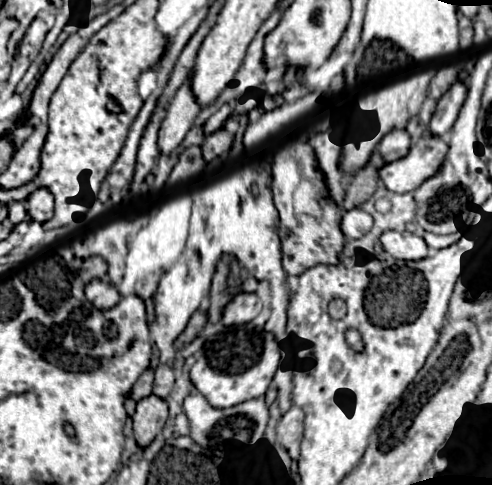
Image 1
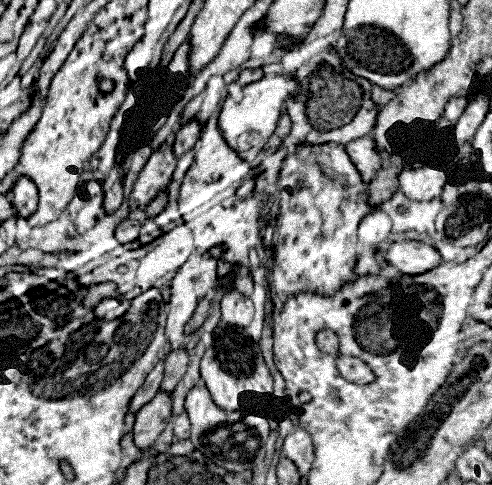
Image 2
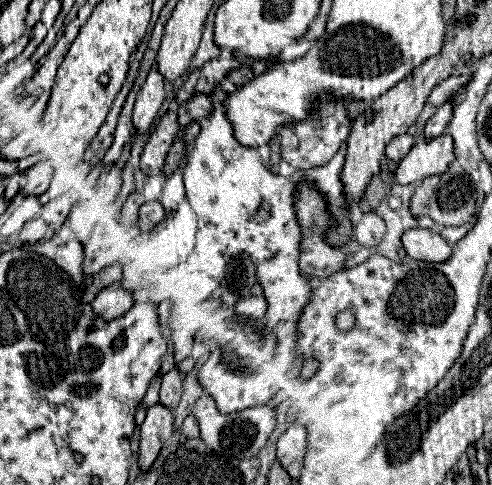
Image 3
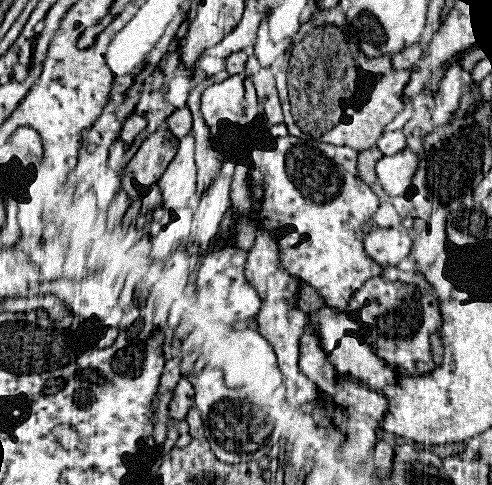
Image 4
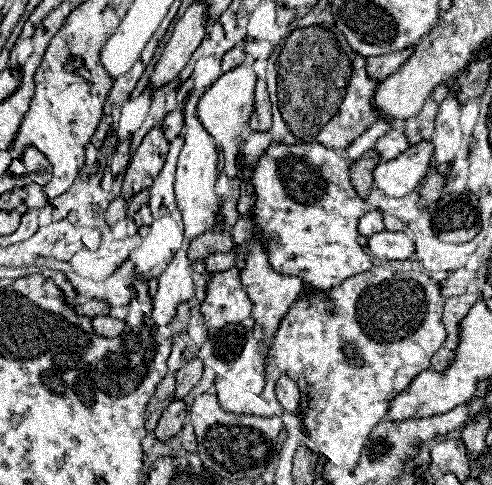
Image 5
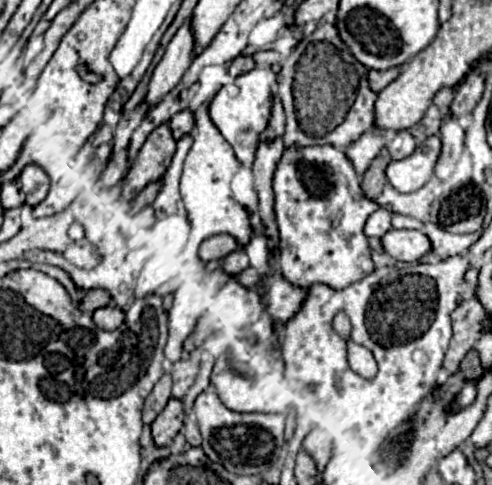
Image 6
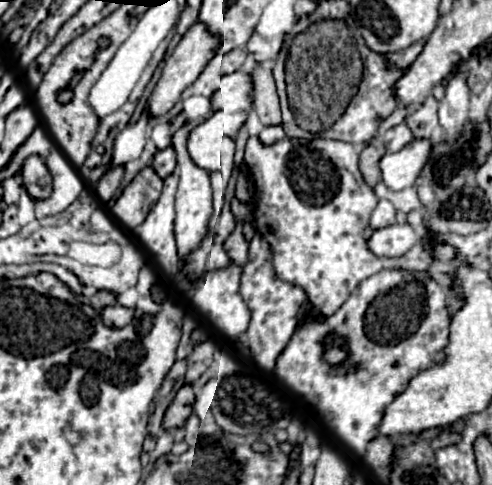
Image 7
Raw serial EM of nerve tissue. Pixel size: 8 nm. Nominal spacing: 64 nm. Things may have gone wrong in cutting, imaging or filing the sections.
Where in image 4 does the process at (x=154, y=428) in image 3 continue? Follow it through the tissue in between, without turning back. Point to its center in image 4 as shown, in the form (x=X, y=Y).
(x=184, y=397)

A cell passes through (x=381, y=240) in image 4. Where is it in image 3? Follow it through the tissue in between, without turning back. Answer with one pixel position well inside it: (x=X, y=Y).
(x=422, y=244)

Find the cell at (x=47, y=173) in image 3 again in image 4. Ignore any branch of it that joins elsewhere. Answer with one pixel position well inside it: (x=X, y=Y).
(x=26, y=147)

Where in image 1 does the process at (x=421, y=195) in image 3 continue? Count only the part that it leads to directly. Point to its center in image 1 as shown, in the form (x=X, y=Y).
(x=424, y=193)

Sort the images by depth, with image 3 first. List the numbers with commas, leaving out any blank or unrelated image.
3, 1, 2, 6, 5, 7, 4

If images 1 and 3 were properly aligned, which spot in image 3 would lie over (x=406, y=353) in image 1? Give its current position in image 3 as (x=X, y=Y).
(x=427, y=368)

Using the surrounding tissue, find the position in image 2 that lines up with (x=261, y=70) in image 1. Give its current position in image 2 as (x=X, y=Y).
(x=242, y=52)

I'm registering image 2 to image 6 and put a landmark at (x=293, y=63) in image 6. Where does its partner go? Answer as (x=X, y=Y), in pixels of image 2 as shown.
(x=299, y=73)

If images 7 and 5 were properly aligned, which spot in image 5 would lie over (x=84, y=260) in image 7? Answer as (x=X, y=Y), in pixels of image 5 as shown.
(x=81, y=269)

